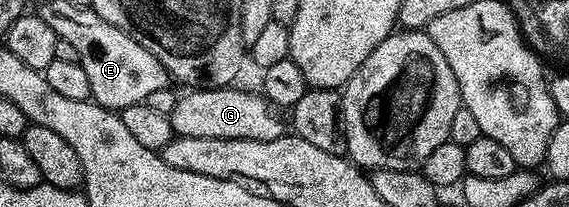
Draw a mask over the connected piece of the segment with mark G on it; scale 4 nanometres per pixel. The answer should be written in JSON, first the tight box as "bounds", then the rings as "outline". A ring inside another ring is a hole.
{"bounds":[170,87,288,139],"outline":[[[238,87],[186,91],[179,96],[176,107],[170,112],[170,122],[177,136],[192,135],[196,139],[280,139],[288,129],[281,121],[279,110],[271,105],[261,92],[249,93]],[[186,93],[186,94],[185,94]]]}

